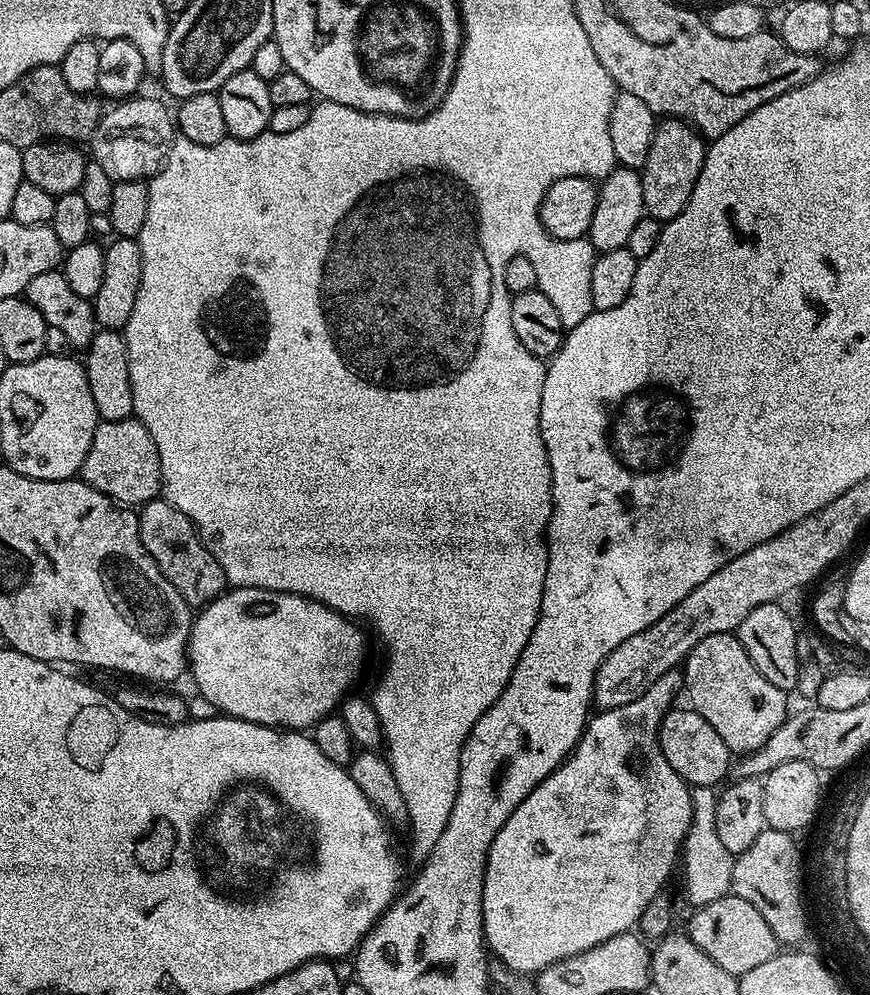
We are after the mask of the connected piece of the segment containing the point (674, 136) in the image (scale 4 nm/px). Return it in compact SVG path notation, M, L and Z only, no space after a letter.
M664 118L657 123L654 140L650 142L650 152L646 154L640 177L647 215L667 222L682 214L686 202L690 202L694 182L698 182L705 151L705 141L691 124L679 118Z

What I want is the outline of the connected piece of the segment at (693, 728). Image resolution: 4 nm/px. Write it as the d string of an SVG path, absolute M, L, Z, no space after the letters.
M673 707L664 715L660 724L660 749L666 754L666 762L674 766L681 780L689 786L706 786L715 789L717 783L730 772L730 753L722 734L702 718L702 714L693 712L691 707Z

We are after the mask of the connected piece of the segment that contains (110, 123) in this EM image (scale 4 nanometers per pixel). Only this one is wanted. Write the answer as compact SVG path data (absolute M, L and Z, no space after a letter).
M145 94L129 97L101 115L88 140L91 159L115 181L147 179L159 171L174 139L174 118L165 104Z

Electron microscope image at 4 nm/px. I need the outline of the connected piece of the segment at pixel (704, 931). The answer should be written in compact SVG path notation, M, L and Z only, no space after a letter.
M729 894L704 907L697 907L692 913L686 935L732 976L742 977L778 952L778 941L770 926L766 926L766 918L762 918L762 914L758 914L758 910L754 910L746 898Z

